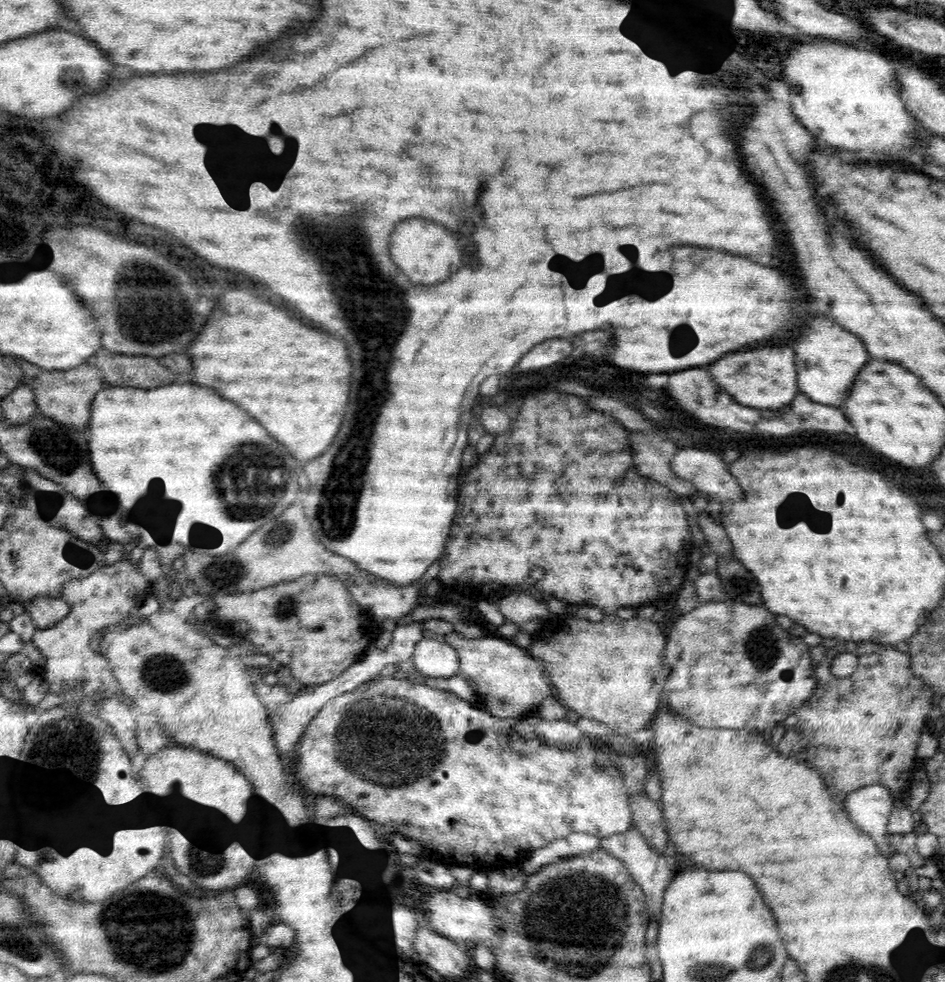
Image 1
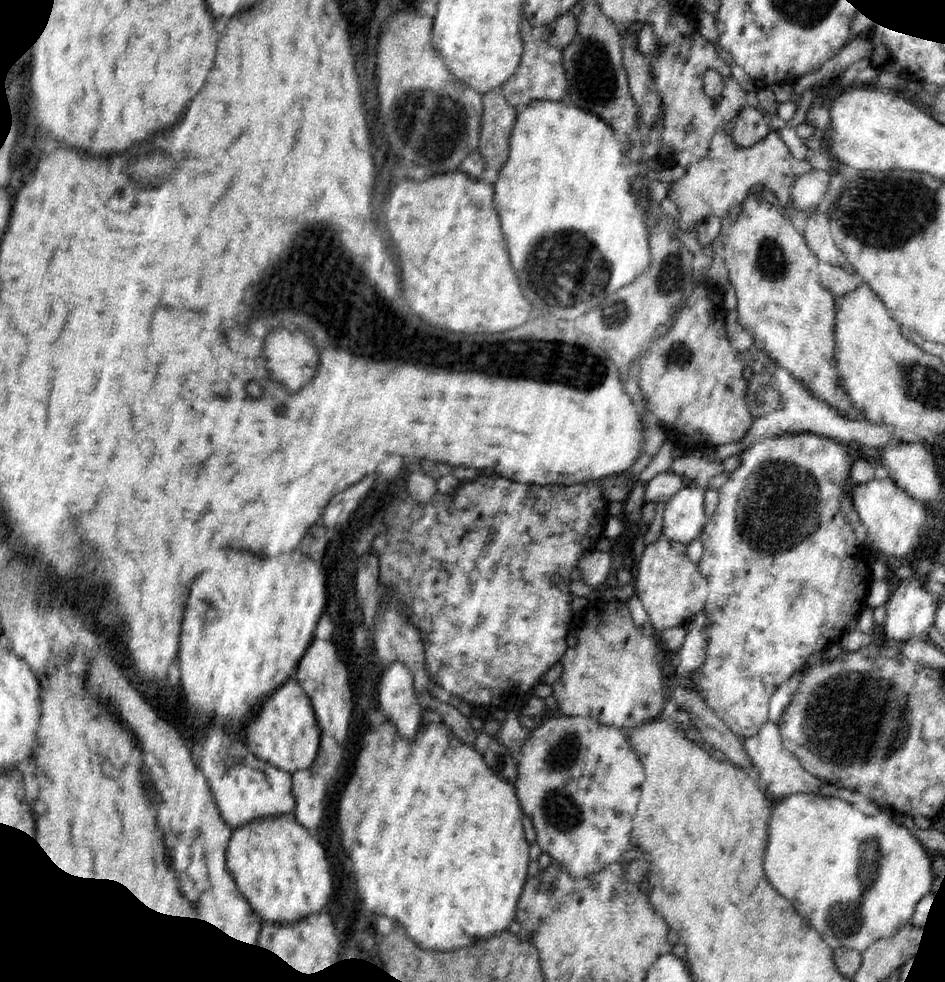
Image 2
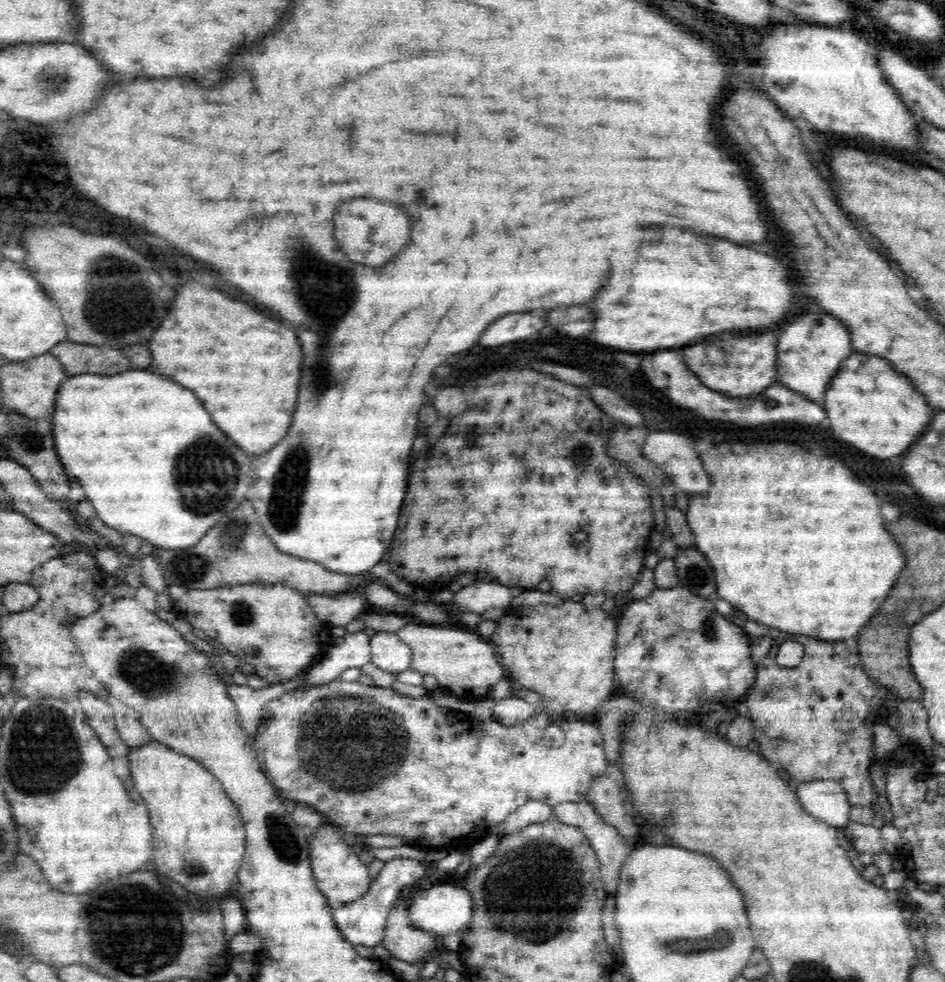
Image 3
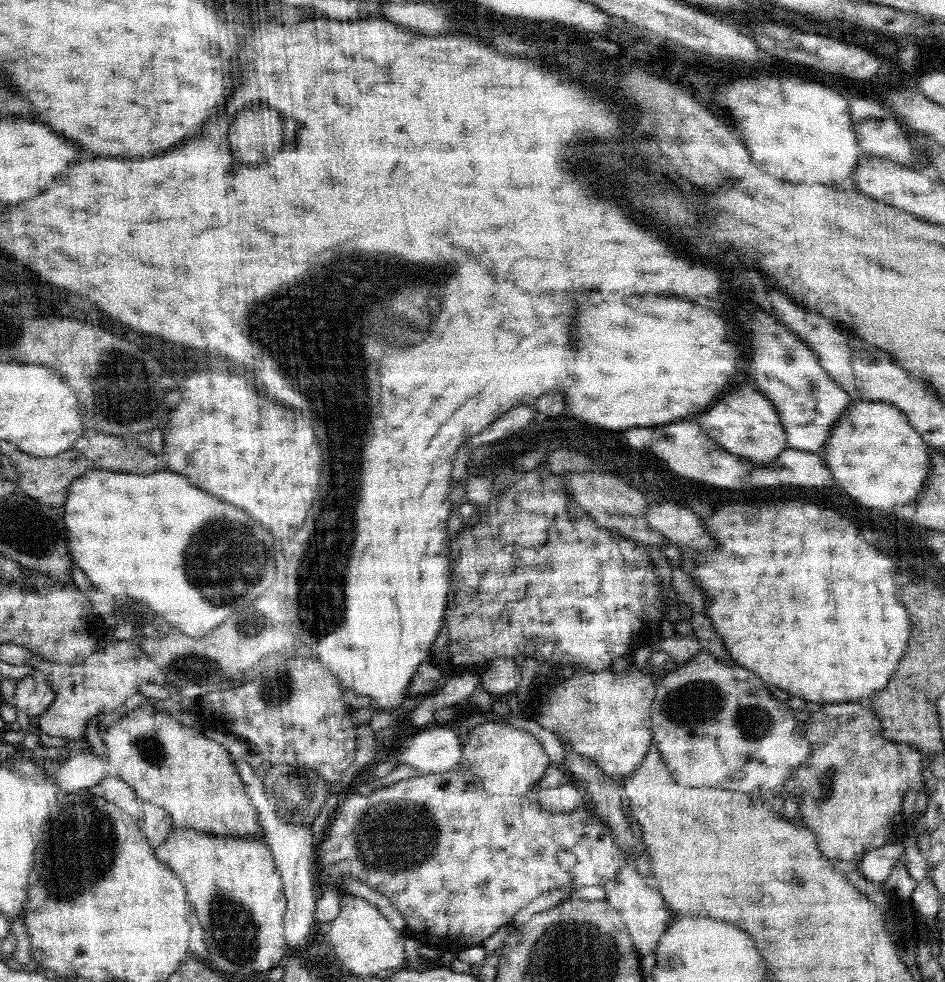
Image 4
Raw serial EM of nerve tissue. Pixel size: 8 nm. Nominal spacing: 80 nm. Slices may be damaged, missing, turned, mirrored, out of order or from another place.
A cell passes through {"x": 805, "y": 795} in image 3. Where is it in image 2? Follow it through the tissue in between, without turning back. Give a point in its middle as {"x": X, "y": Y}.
{"x": 669, "y": 976}

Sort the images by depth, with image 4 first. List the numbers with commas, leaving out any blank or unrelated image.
4, 2, 1, 3

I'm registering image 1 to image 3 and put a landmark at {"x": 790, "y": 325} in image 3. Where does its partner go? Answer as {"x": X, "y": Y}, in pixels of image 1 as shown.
{"x": 814, "y": 345}

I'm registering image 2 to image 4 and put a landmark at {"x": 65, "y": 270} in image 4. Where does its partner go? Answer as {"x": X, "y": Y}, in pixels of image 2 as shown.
{"x": 330, "y": 26}

